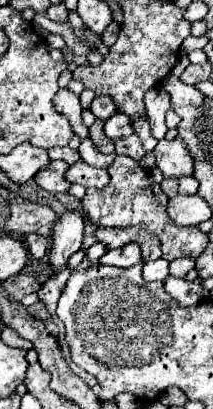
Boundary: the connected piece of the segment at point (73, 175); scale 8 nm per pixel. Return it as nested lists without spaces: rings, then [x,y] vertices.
[[[80,160],[68,168],[66,180],[72,184],[82,184],[86,188],[104,188],[108,184],[110,176],[106,170],[94,168],[94,166],[86,164],[84,160]]]

